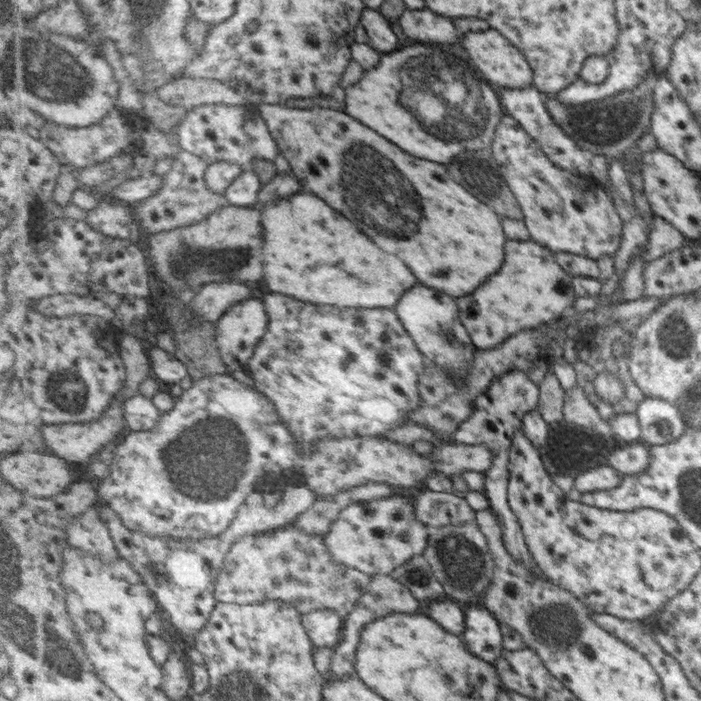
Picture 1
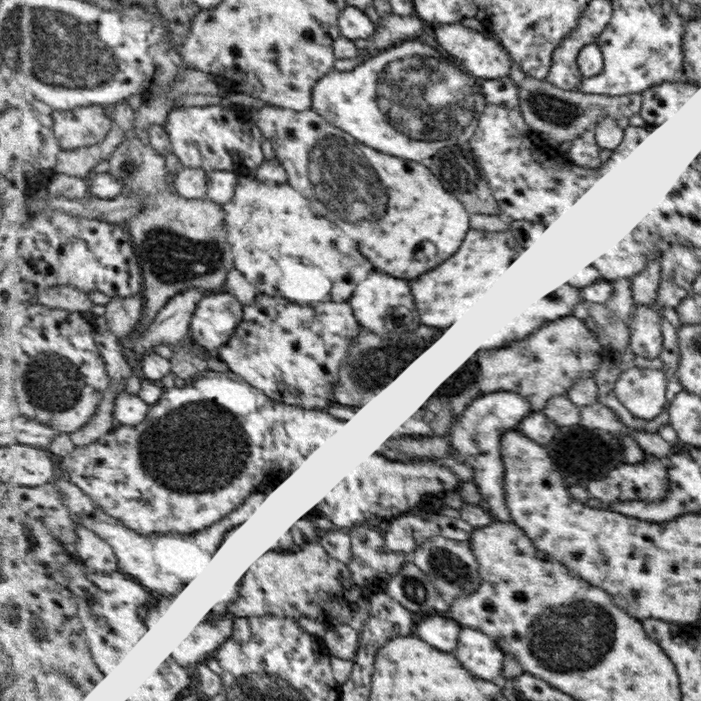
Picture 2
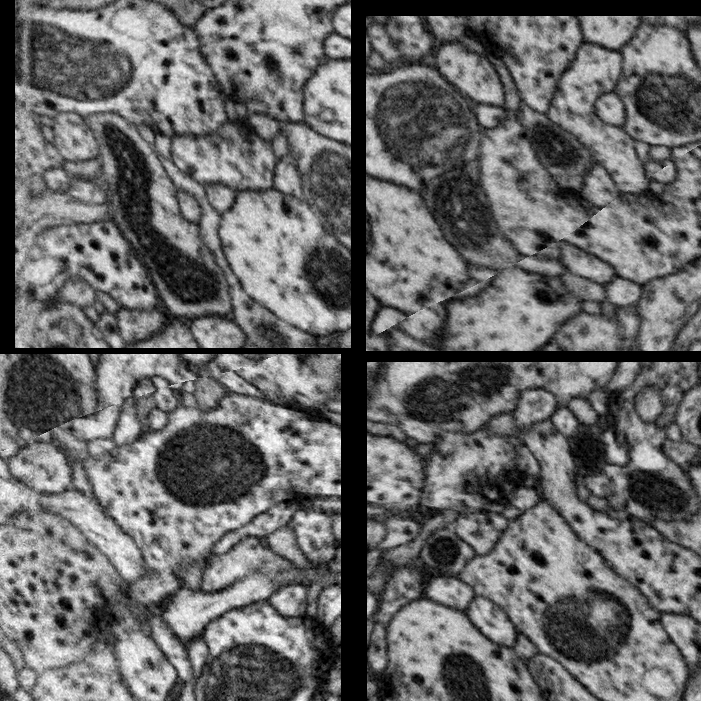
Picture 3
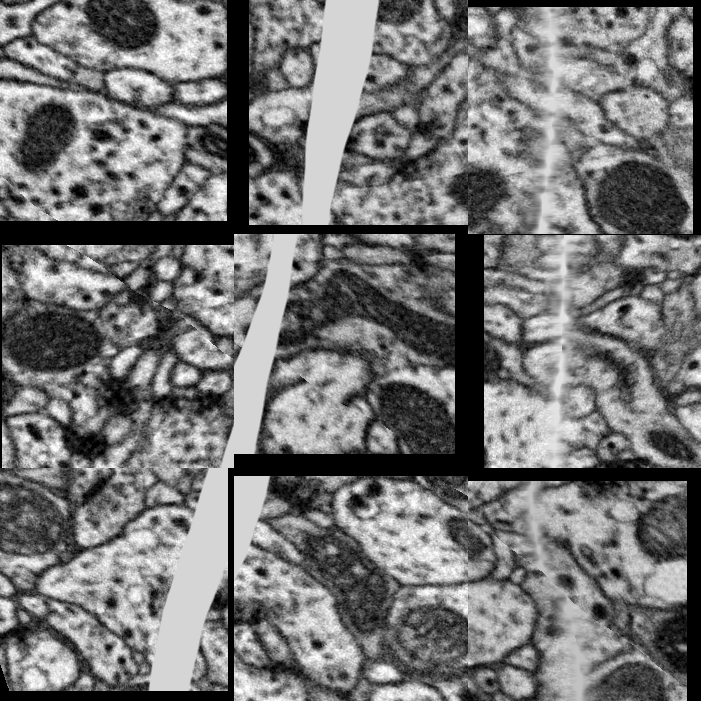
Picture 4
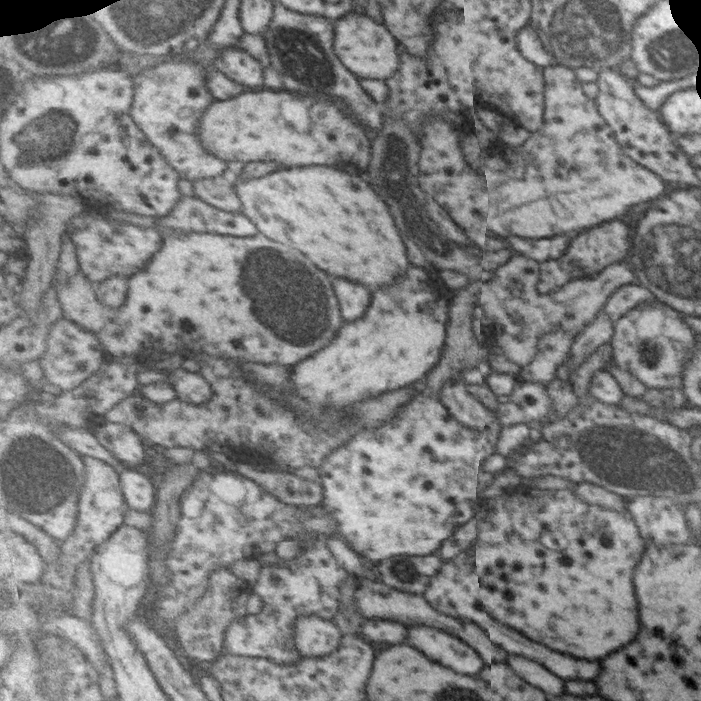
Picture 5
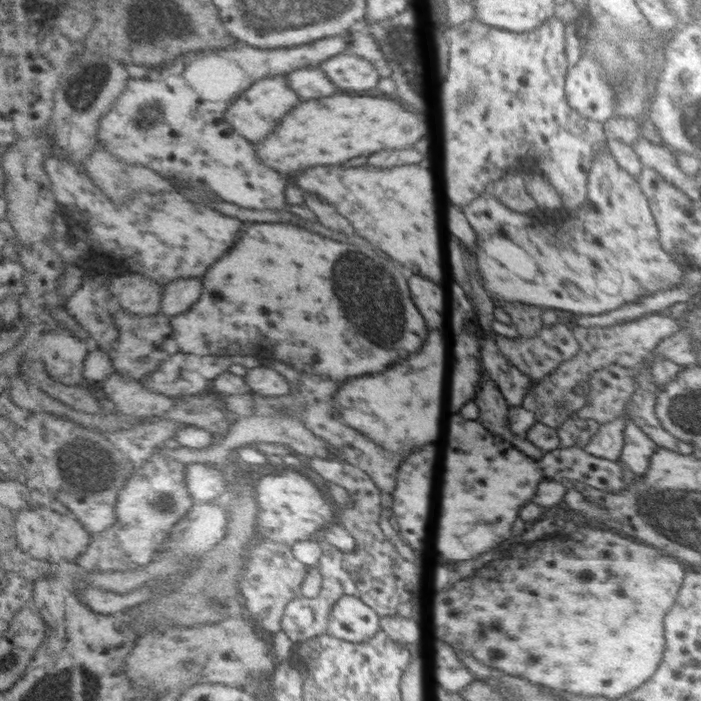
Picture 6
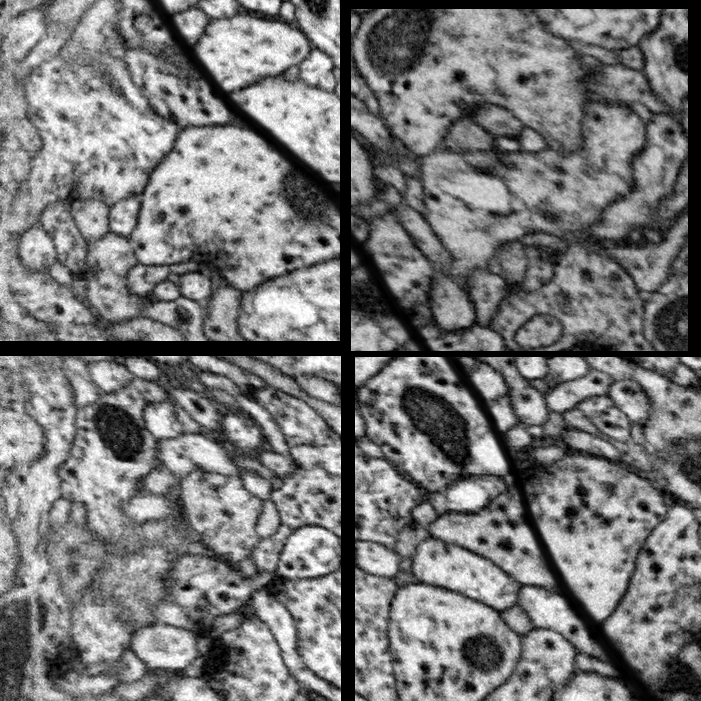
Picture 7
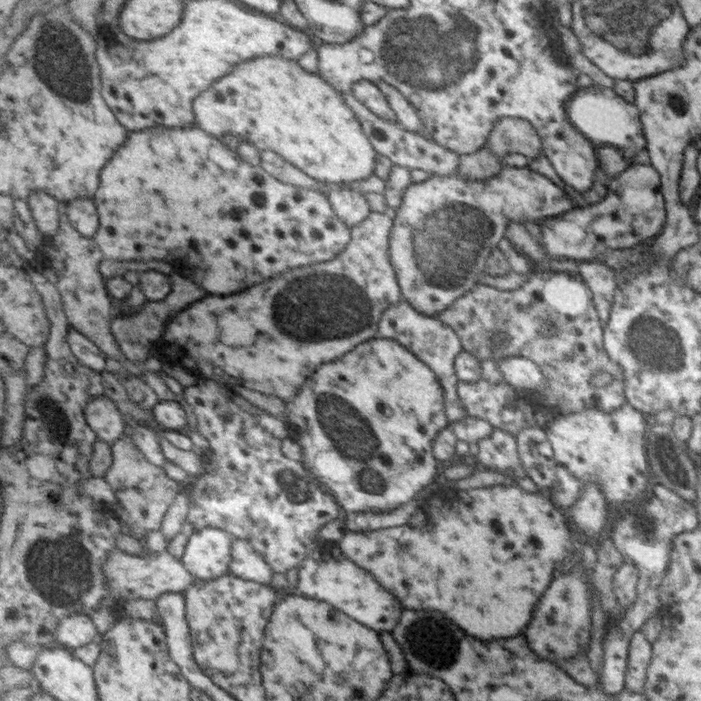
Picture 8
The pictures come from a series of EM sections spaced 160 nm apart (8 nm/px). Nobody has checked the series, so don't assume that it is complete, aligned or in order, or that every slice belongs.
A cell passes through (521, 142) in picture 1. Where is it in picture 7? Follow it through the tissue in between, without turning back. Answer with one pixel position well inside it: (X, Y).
(476, 200)

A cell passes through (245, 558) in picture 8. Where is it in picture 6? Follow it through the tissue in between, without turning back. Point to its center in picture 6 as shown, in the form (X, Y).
(402, 630)

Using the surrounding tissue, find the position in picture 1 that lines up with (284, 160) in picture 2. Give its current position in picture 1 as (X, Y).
(303, 158)

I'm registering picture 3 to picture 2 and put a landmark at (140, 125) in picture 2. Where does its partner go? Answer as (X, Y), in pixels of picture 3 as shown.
(143, 135)

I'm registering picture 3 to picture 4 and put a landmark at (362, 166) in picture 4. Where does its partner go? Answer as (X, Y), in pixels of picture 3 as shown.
(329, 512)

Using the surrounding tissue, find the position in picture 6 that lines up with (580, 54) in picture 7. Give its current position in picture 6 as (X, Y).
(596, 123)

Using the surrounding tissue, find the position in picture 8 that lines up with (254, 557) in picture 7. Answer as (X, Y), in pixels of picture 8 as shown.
(159, 553)

